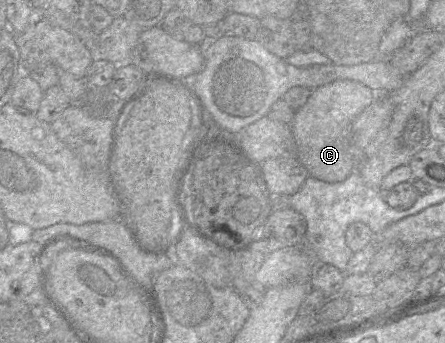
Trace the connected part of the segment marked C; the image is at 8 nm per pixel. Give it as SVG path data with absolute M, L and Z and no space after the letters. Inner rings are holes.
M335 80L312 90L307 102L295 112L290 124L296 157L310 177L327 183L338 183L355 171L351 155L351 125L375 100L376 91L351 80Z

